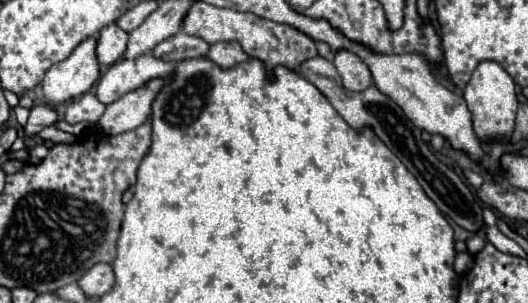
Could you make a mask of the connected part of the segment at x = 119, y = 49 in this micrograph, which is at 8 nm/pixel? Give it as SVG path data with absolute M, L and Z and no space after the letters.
M111 23L105 29L101 29L97 37L97 59L101 65L113 65L119 61L127 49L129 35L117 25Z

